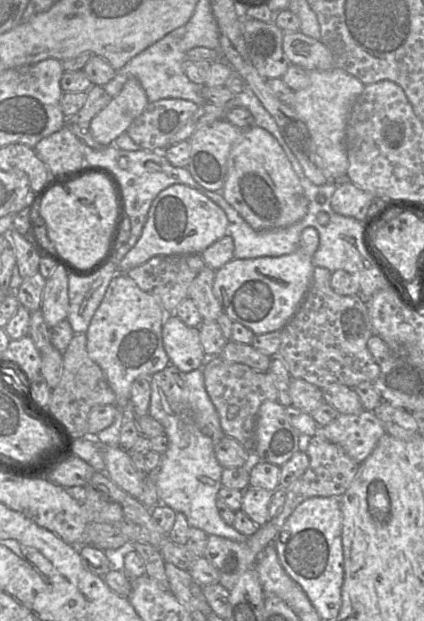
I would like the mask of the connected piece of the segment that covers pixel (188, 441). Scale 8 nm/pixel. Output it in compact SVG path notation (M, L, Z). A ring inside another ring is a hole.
M170 364L150 377L150 386L148 415L162 425L169 441L157 470L156 489L160 503L184 514L191 527L208 535L245 541L249 536L228 525L216 506L224 468L216 459L214 446L225 435L218 413L206 392L202 370L183 372Z

